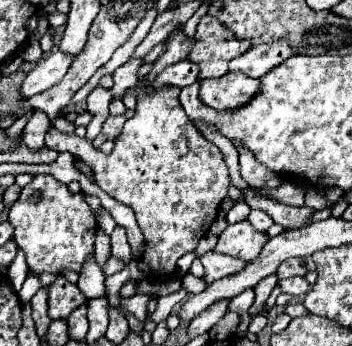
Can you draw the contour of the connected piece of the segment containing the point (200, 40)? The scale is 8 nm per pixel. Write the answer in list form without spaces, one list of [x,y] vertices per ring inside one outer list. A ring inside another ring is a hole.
[[[212,16],[200,18],[194,40],[196,48],[192,48],[192,56],[188,56],[188,60],[198,64],[198,80],[224,76],[228,72],[228,62],[250,48],[248,40],[238,40]]]

